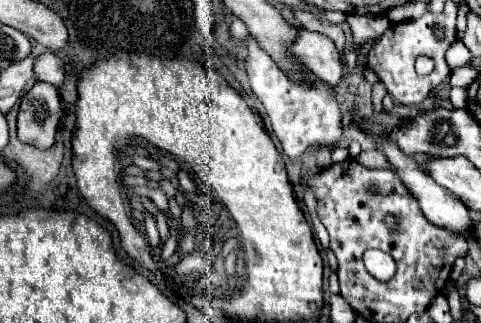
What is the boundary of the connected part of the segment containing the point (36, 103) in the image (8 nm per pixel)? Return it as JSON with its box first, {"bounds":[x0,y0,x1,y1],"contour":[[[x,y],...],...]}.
{"bounds":[18,82,60,148],"contour":[[[36,82],[22,98],[18,112],[18,138],[24,144],[50,148],[60,122],[60,96],[52,84]]]}

